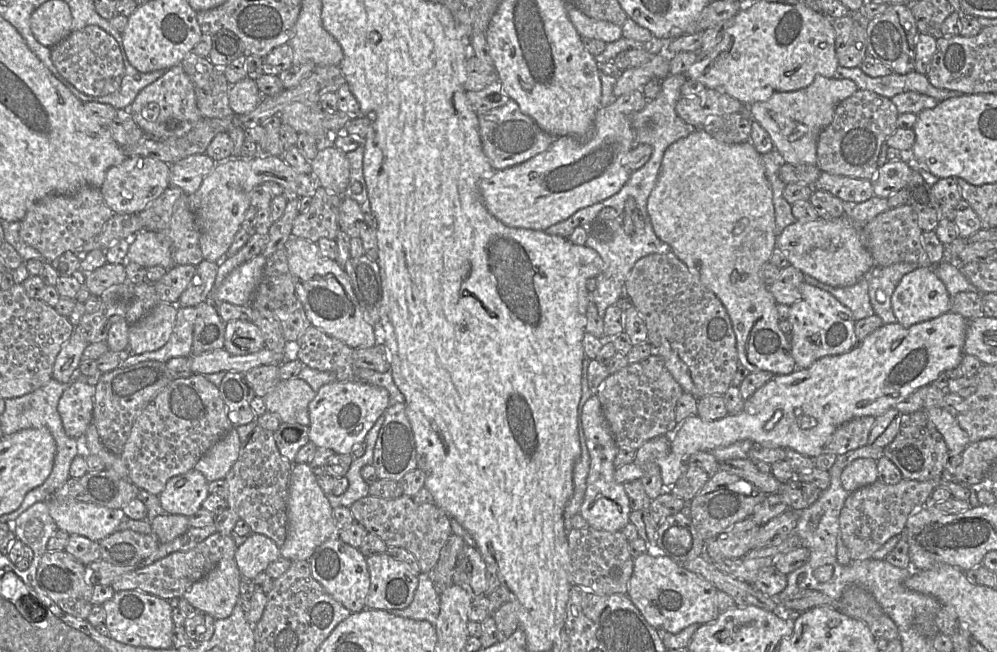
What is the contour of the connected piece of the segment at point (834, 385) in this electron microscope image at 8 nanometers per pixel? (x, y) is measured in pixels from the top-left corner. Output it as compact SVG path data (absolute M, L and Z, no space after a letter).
M952 312L908 328L898 322L883 324L844 354L823 357L808 369L797 368L787 375L775 375L745 400L744 408L739 414L728 414L717 420L704 420L698 415L687 418L672 431L674 436L670 441L668 454L658 459L663 484L673 486L686 470L689 456L695 452L727 447L746 439L754 443L789 448L812 459L816 458L842 424L864 416L878 417L918 388L930 385L940 373L958 366L963 358L968 324L968 319Z

